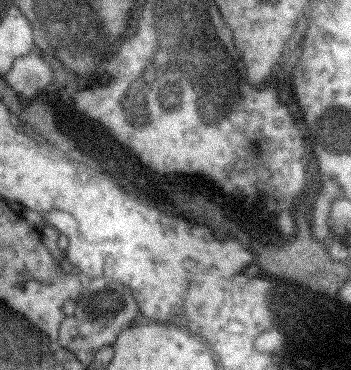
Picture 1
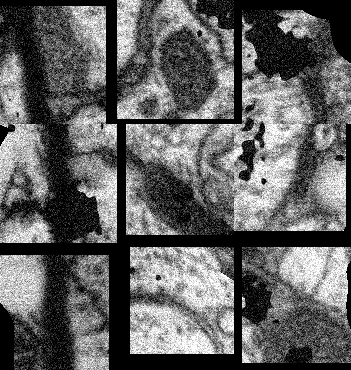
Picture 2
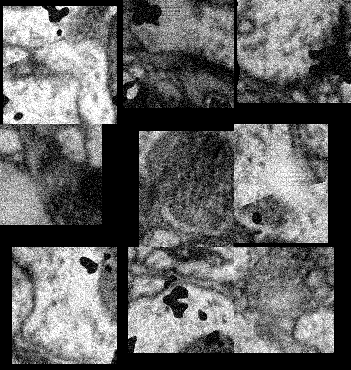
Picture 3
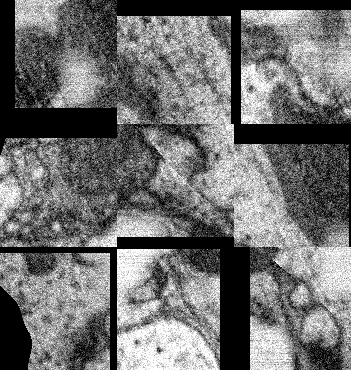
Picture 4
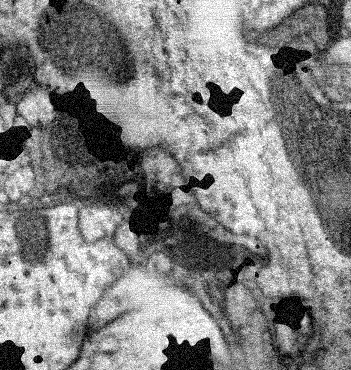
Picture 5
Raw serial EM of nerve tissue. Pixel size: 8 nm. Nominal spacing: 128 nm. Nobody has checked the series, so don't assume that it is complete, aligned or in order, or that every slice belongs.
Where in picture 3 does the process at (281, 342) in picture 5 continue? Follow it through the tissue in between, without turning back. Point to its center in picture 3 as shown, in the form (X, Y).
(69, 140)

